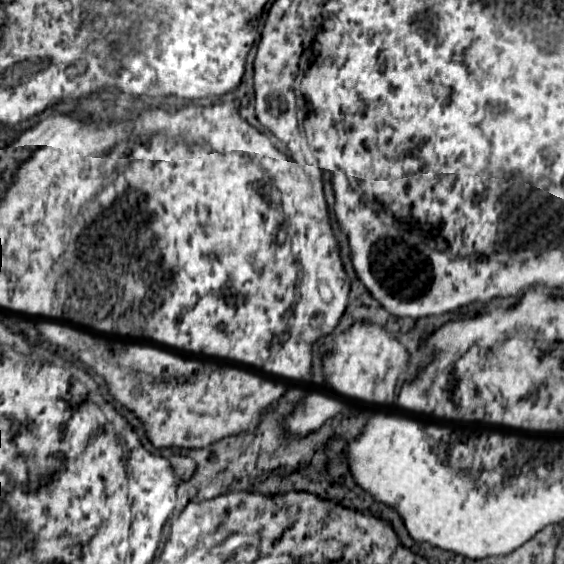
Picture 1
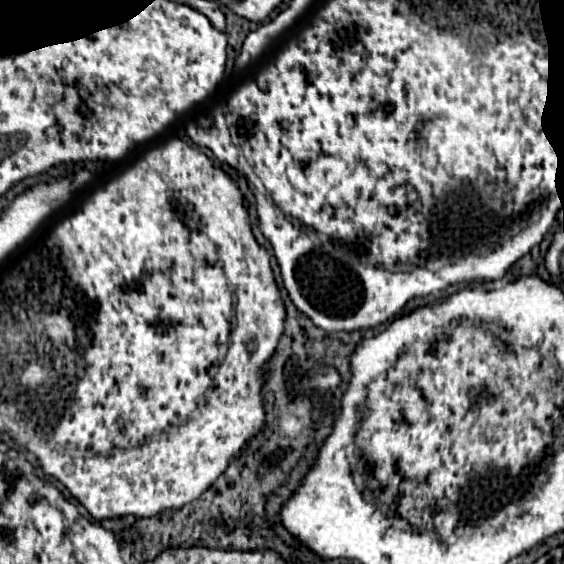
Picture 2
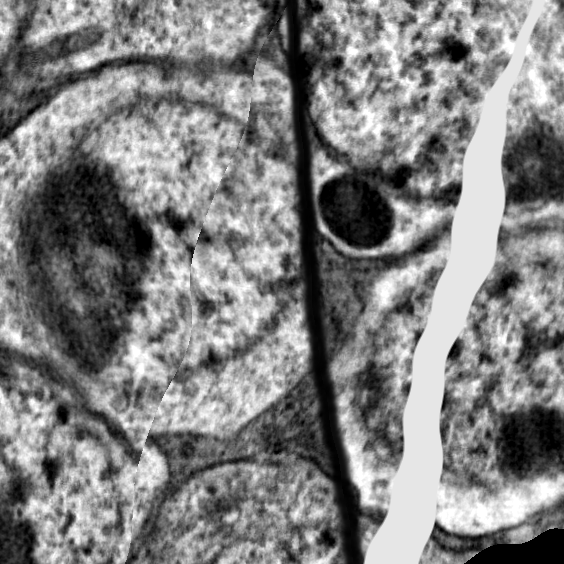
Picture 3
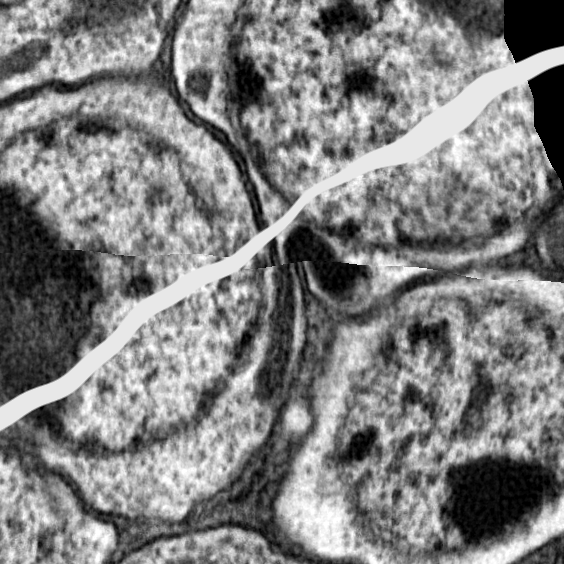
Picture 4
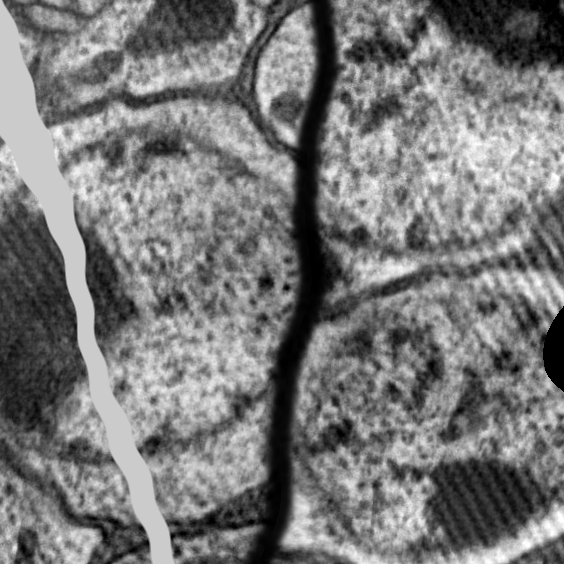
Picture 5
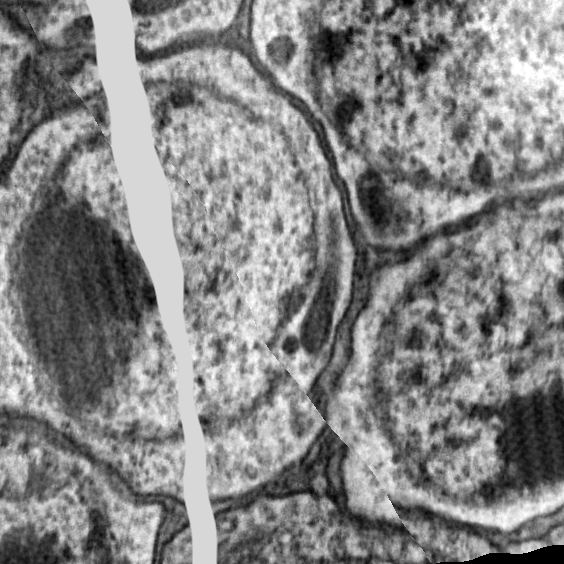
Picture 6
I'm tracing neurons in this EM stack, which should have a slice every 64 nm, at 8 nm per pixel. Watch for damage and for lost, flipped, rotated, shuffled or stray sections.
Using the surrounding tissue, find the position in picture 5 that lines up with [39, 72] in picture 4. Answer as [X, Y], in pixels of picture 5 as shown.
[110, 85]

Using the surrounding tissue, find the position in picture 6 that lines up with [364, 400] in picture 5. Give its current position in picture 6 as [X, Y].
[436, 342]

